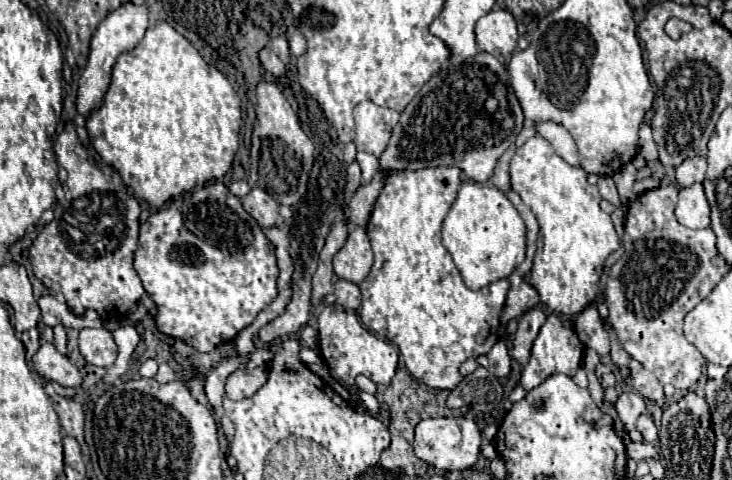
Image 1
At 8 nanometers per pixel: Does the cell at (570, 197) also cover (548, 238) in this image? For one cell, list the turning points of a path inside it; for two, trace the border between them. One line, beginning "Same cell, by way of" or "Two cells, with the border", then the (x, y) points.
Same cell, by way of (557, 219), (547, 228)

